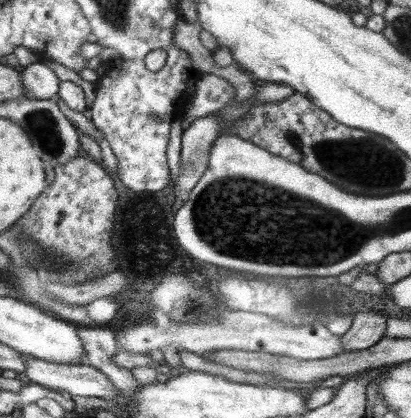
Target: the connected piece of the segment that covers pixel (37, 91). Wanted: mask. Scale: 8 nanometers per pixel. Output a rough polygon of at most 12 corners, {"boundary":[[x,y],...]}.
{"boundary":[[39,60],[21,72],[26,98],[53,99],[60,80]]}

